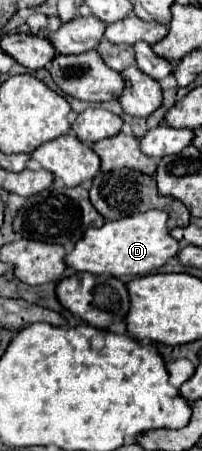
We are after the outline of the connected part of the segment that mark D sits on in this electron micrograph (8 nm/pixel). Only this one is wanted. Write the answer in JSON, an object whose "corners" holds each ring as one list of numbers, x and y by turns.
{"corners":[[147,210,143,214,127,216,121,220,105,222,101,228,91,228,85,232,85,236,75,244,73,252,67,254,67,266,75,272,91,272,91,274,111,274,111,276,145,276,153,270,159,270,165,266,165,262,179,254,181,246,175,238,169,234,169,216,165,210]]}

